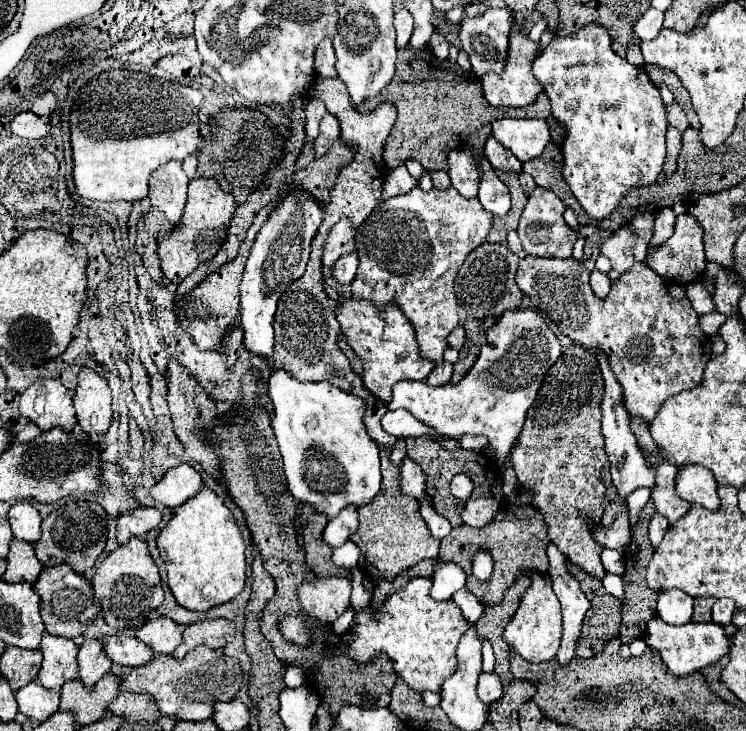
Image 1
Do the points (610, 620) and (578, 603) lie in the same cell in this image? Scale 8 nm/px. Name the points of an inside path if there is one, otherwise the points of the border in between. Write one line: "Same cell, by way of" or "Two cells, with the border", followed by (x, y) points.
Two cells, with the border (568, 563), (572, 576), (578, 581), (580, 588), (584, 591), (586, 598), (588, 598), (591, 604), (582, 624), (581, 636), (577, 643), (577, 655)

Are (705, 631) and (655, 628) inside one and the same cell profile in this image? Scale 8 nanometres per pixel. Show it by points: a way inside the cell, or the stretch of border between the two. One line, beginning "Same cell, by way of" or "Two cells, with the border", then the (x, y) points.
Same cell, by way of (680, 631)

